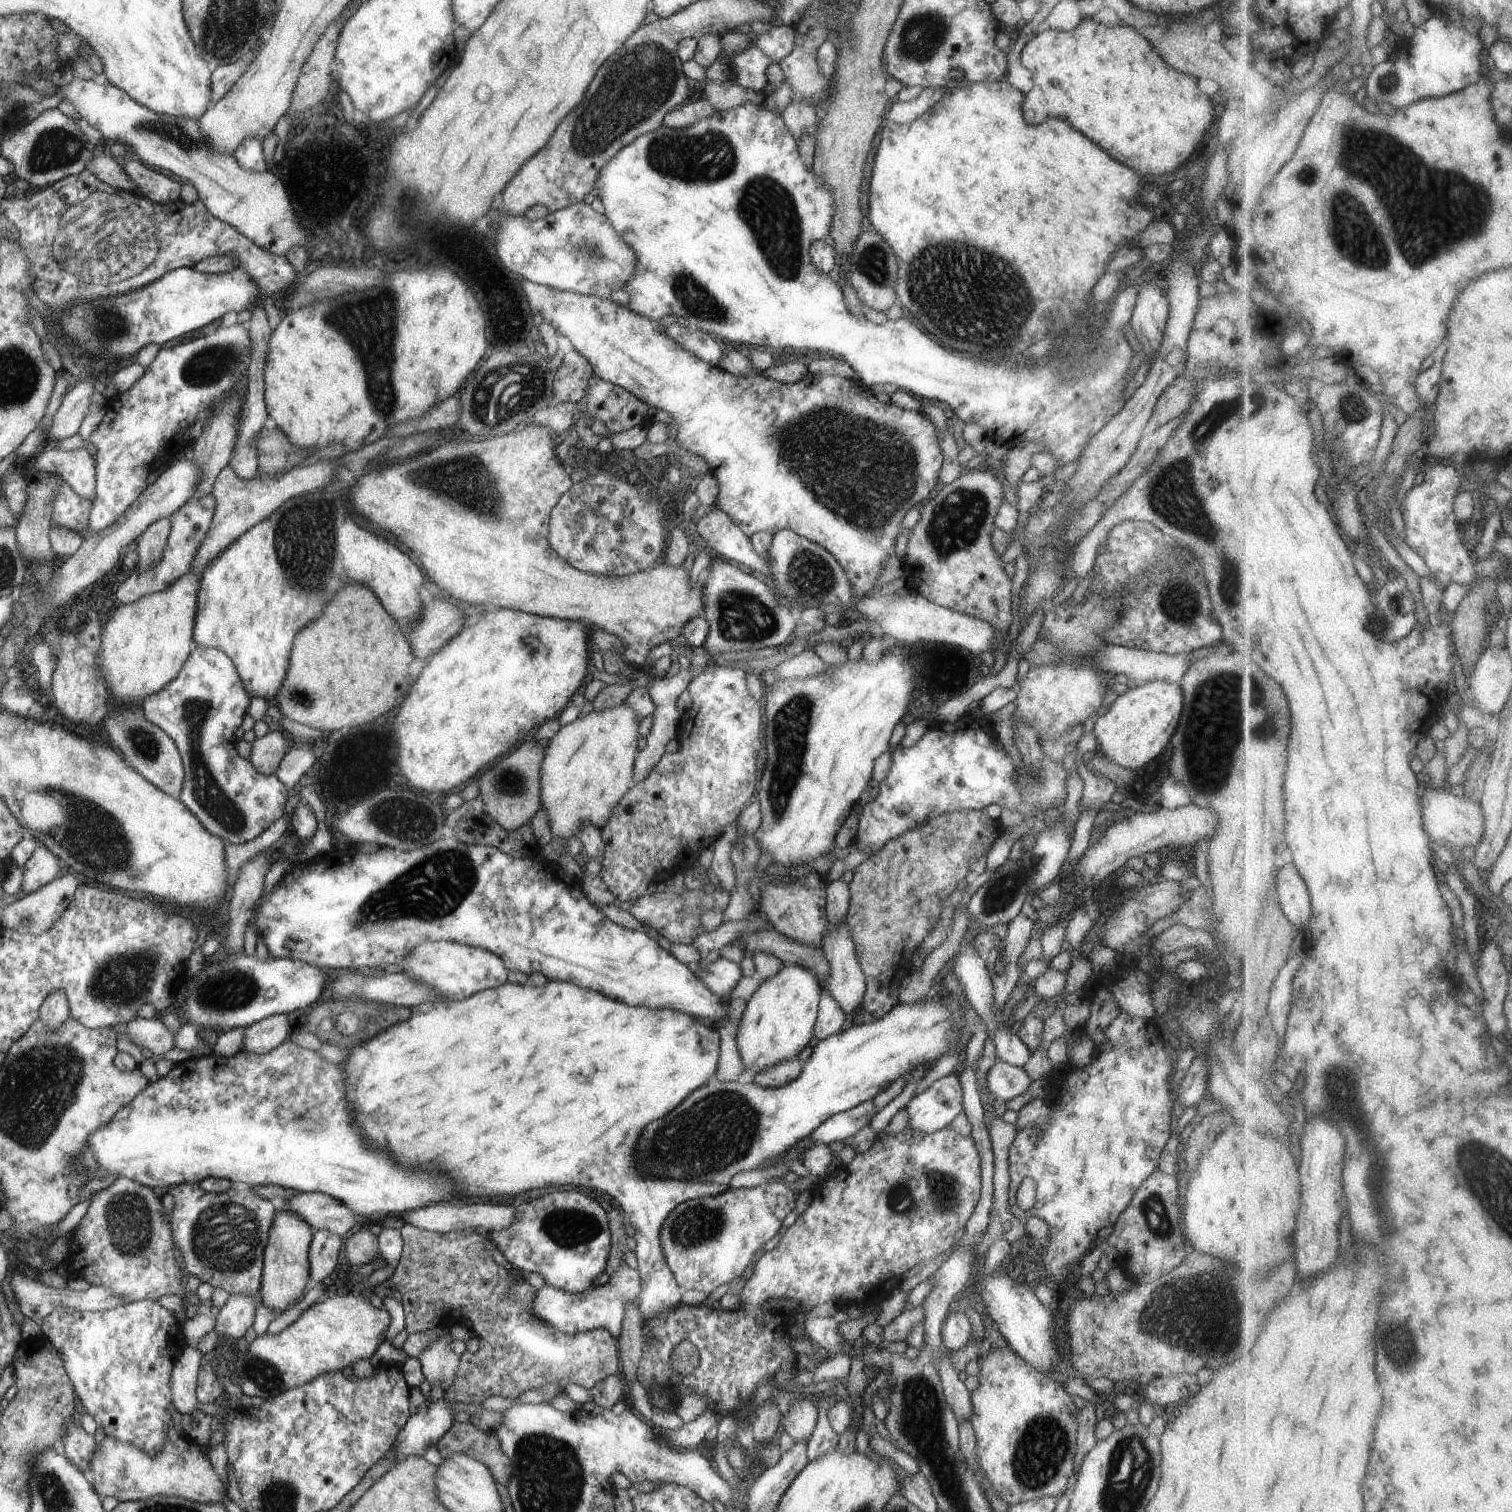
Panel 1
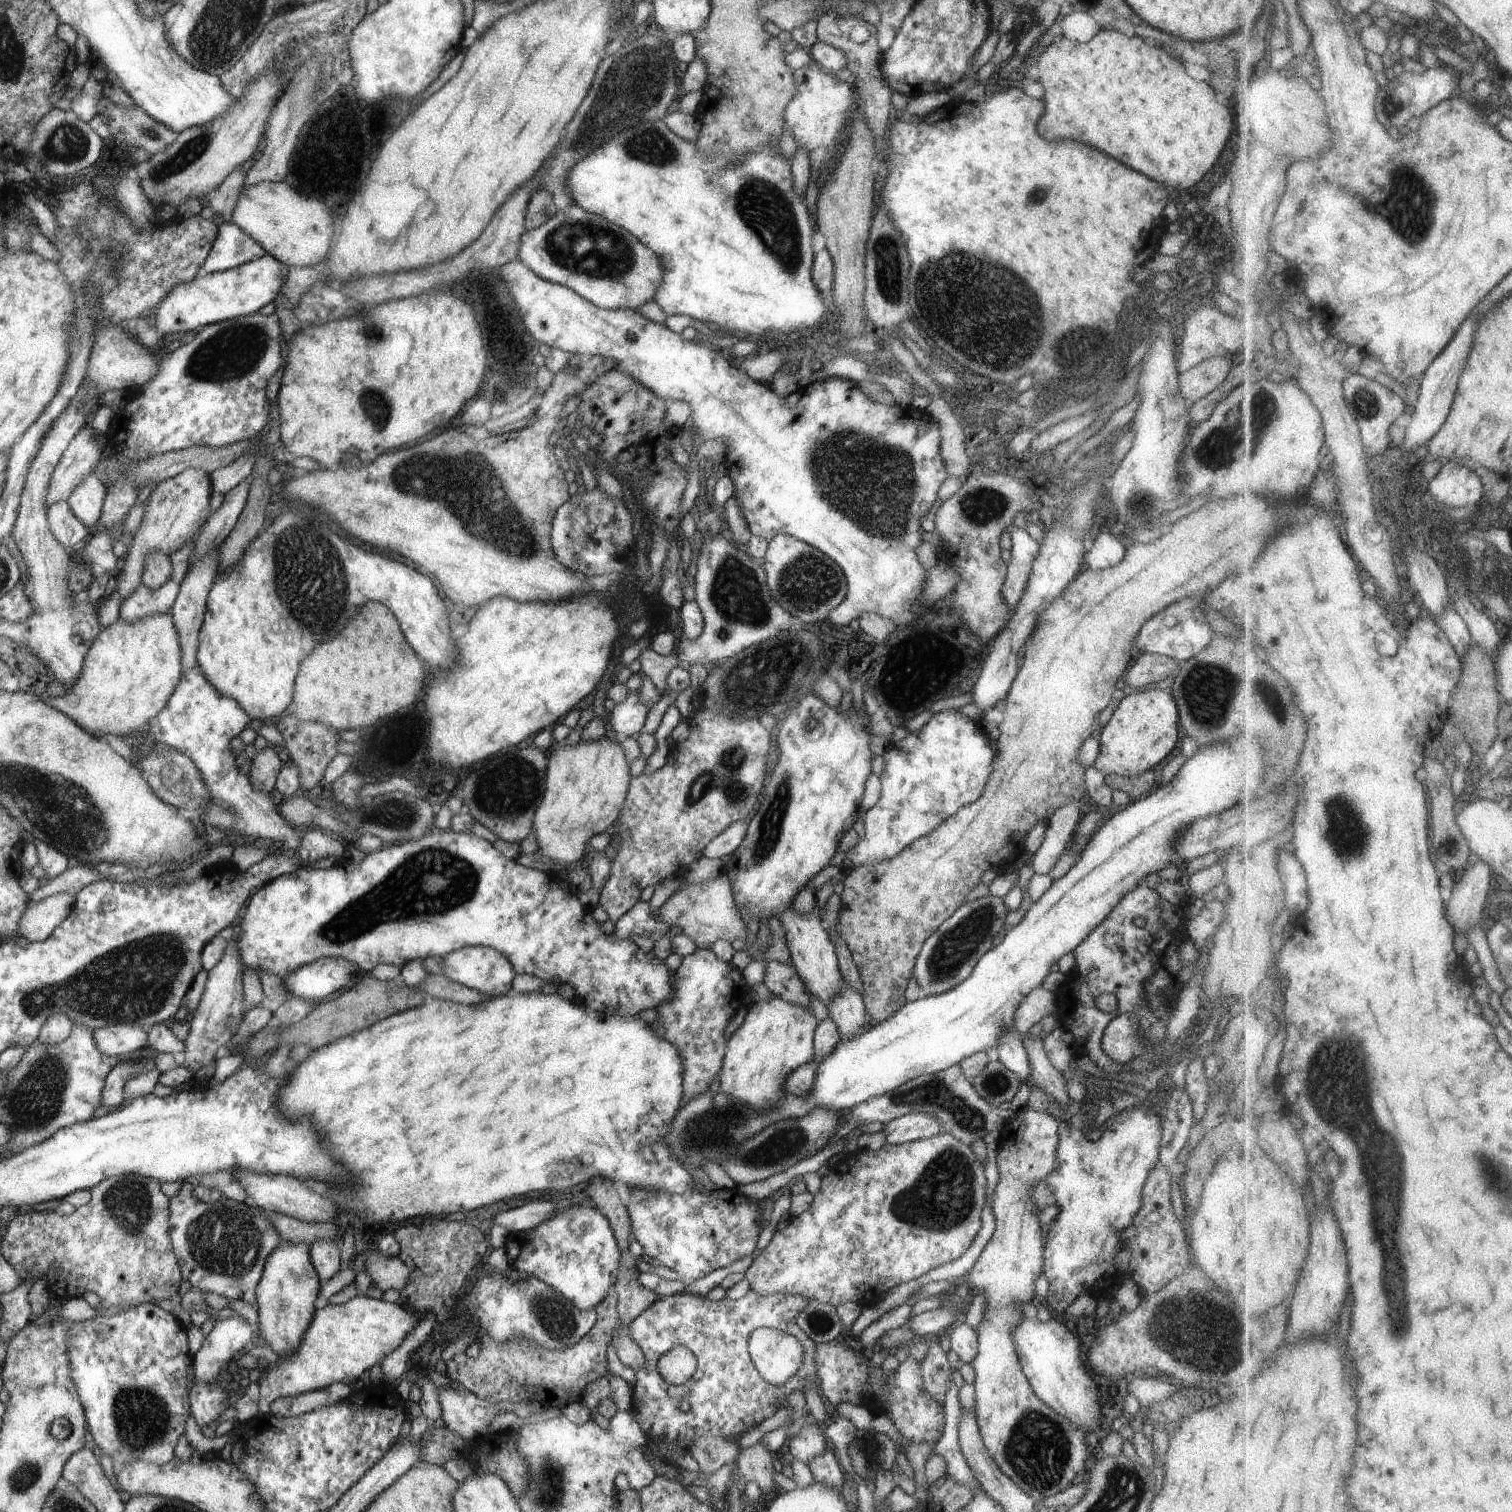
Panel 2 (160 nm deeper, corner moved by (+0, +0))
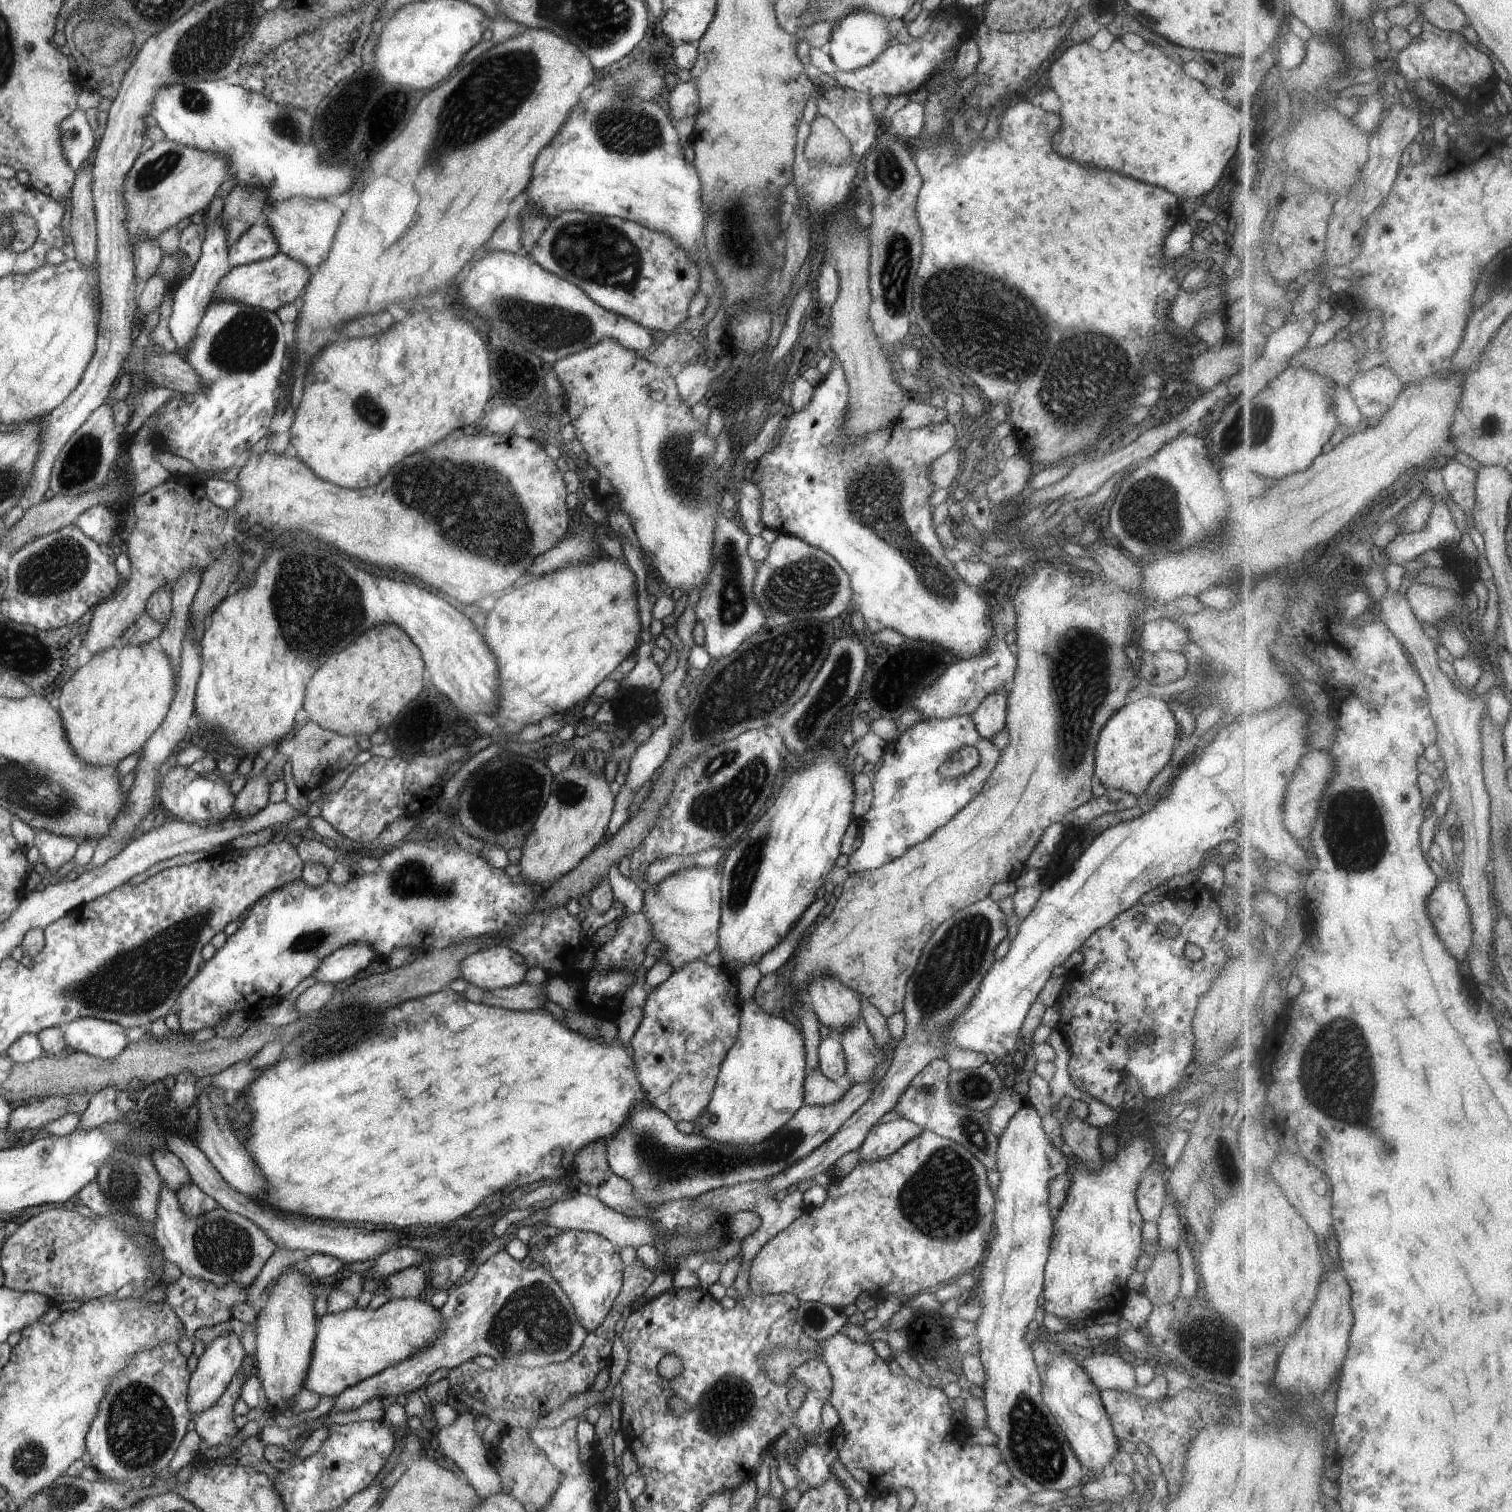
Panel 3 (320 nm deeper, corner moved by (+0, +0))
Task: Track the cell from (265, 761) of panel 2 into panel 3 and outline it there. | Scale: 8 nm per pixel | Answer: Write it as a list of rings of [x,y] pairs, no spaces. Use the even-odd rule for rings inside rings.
[[[263,772],[246,781],[241,791],[235,796],[233,804],[233,816],[241,819],[249,819],[260,813],[269,803],[271,786]]]

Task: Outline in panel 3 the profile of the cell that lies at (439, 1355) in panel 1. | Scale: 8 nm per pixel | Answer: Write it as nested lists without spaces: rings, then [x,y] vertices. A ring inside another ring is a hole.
[[[462,1410],[457,1419],[449,1426],[436,1430],[432,1433],[437,1447],[437,1454],[448,1456],[462,1470],[462,1478],[474,1487],[480,1501],[489,1499],[493,1495],[503,1492],[503,1482],[500,1475],[494,1470],[487,1457],[486,1448],[482,1443],[482,1438],[478,1437],[474,1423],[478,1418],[475,1412]]]

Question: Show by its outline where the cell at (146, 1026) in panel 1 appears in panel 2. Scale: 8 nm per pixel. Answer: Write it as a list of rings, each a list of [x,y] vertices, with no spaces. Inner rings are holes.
[[[113,1024],[93,1030],[93,1041],[102,1054],[126,1056],[146,1046],[147,1030],[133,1024]]]

